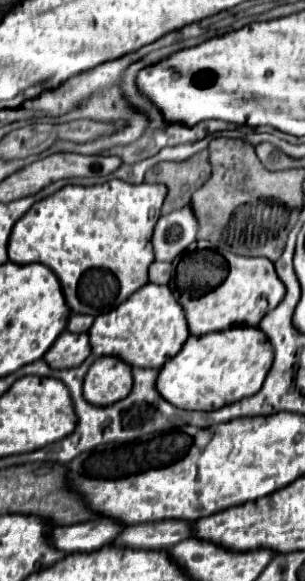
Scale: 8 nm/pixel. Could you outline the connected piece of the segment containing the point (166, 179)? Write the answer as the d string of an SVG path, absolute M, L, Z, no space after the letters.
M200 151L180 163L158 163L152 167L144 181L146 183L164 183L168 187L166 201L162 205L162 215L186 207L190 203L192 191L202 187L210 177L208 151Z

